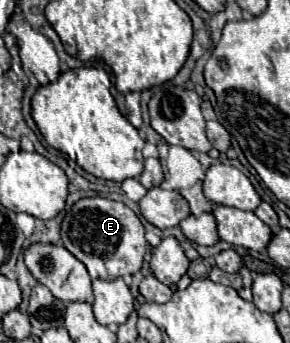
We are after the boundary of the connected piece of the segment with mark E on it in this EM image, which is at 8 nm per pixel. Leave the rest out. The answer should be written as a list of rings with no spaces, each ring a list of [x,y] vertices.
[[[82,198],[62,220],[62,244],[76,256],[92,278],[114,280],[124,274],[136,274],[146,254],[144,226],[140,218],[122,202],[108,198]]]

